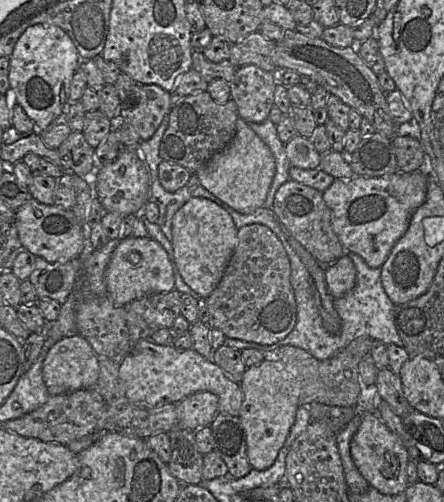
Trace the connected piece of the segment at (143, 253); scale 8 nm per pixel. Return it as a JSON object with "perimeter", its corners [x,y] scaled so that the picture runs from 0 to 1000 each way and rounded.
{"perimeter":[[[340,472],[277,474],[259,496],[236,542],[243,590],[264,610],[394,576],[387,526],[372,496]]]}

